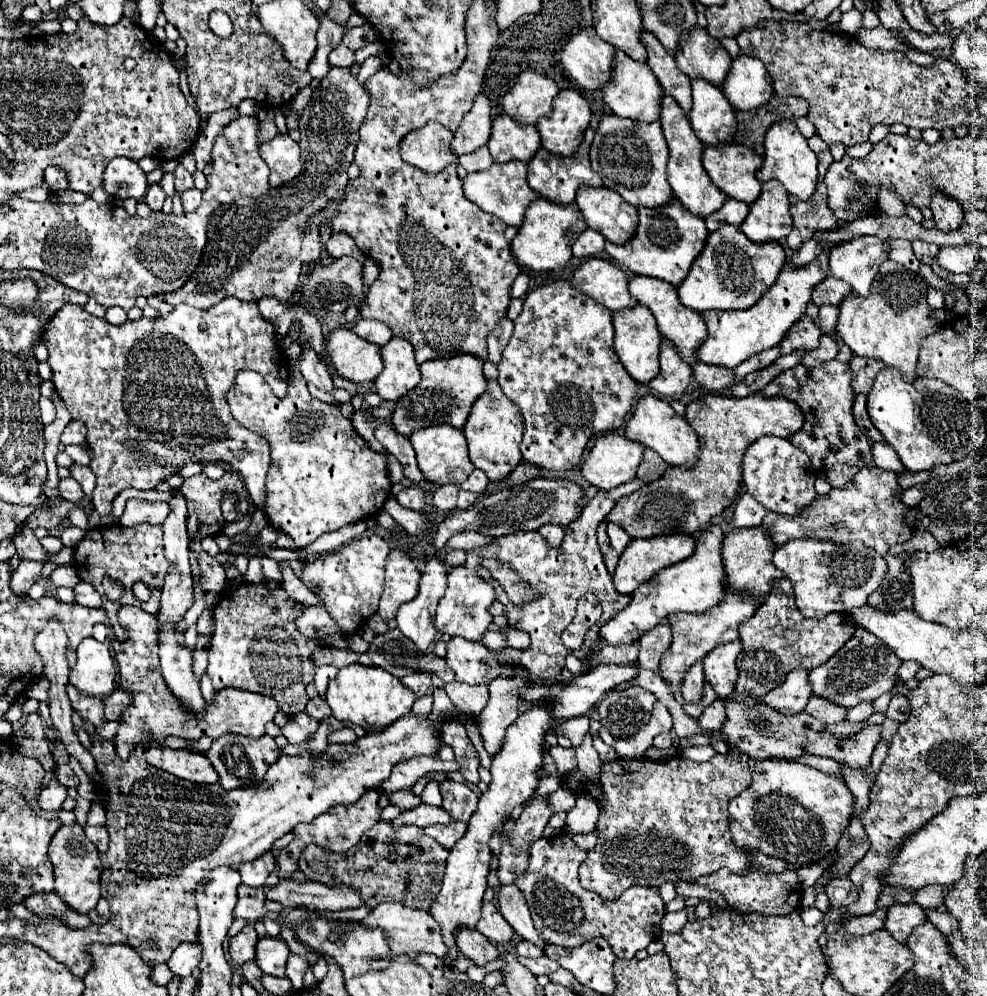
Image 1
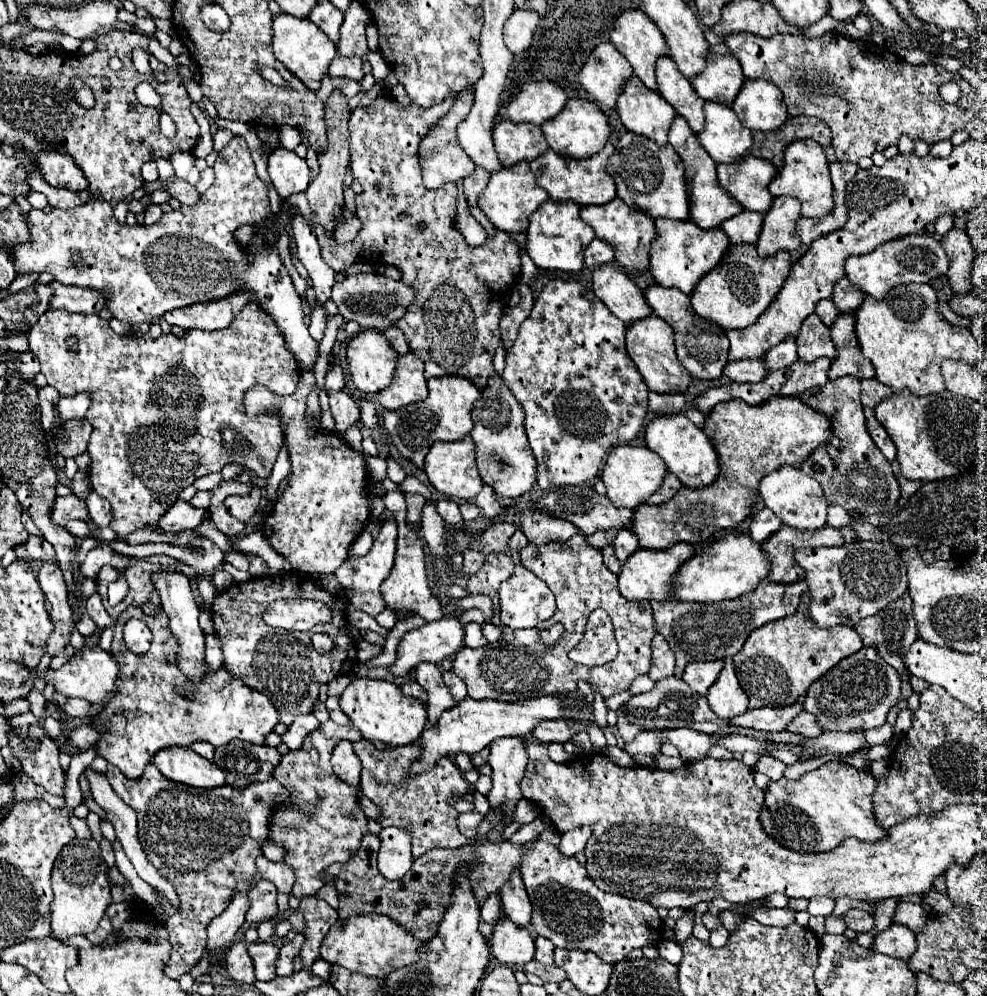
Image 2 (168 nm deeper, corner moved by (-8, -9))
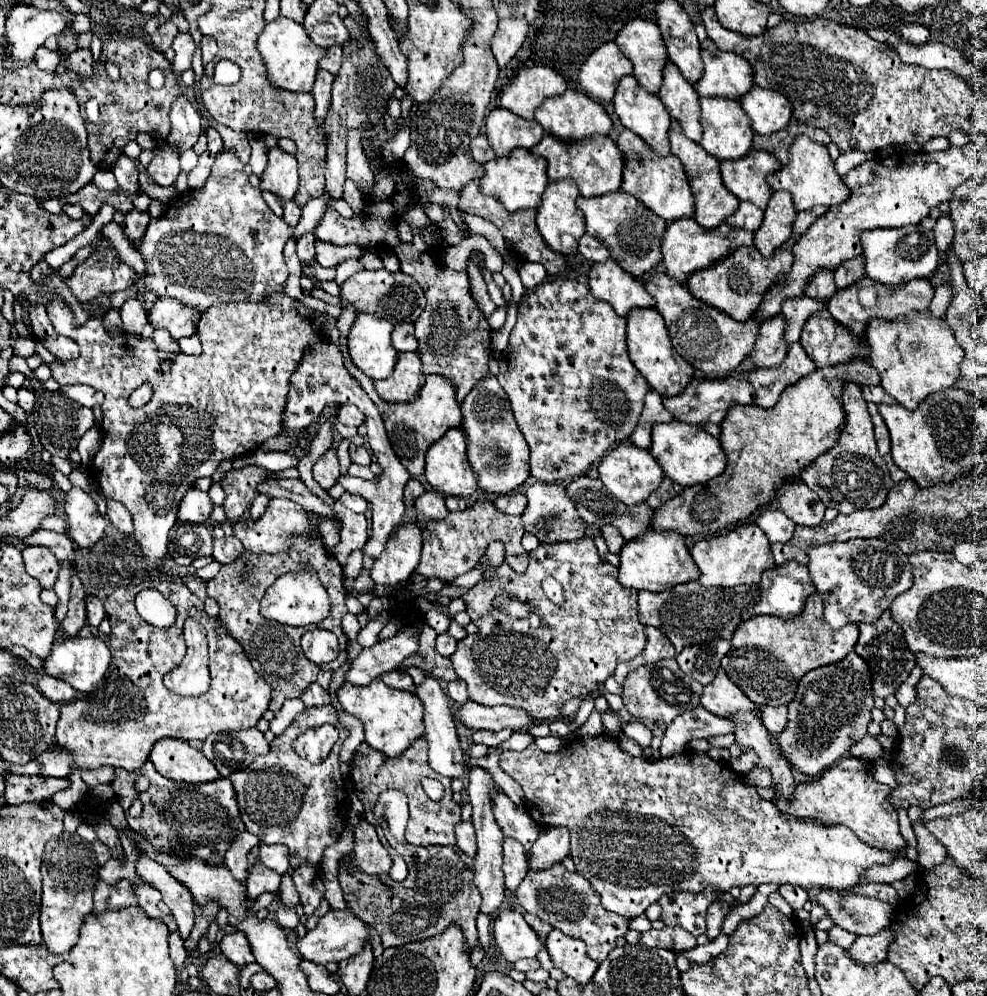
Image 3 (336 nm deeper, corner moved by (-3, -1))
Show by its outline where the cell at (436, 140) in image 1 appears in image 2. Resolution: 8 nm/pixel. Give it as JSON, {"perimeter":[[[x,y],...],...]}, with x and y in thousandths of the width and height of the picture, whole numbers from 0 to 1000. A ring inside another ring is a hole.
{"perimeter":[[[470,89],[468,93],[464,93],[464,99],[462,99],[462,103],[456,107],[454,115],[450,115],[450,117],[446,119],[446,123],[442,123],[442,126],[434,132],[434,136],[426,142],[426,154],[424,154],[424,158],[426,158],[426,170],[428,170],[430,188],[434,188],[434,190],[444,190],[444,188],[448,188],[450,184],[462,184],[462,182],[466,182],[466,180],[478,176],[478,172],[480,172],[482,166],[480,166],[478,160],[470,154],[470,150],[466,148],[466,144],[464,144],[464,140],[462,140],[462,128],[464,128],[464,123],[468,123],[470,117],[474,115],[478,103],[480,103],[480,93],[478,93],[478,91]]]}

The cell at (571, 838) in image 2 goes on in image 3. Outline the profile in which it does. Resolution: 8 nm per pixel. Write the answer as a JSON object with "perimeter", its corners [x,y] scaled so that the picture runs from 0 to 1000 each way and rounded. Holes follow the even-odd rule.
{"perimeter":[[[550,830],[542,850],[538,854],[536,870],[552,872],[576,858],[576,832],[574,830]]]}

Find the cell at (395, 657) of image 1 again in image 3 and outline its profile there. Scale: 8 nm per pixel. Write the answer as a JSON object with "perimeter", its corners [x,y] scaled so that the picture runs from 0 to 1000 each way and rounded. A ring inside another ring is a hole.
{"perimeter":[[[469,682],[455,684],[455,686],[453,686],[453,698],[455,698],[461,706],[471,706],[471,704],[475,702],[475,698],[473,698],[473,690],[471,690],[471,684],[469,684]]]}

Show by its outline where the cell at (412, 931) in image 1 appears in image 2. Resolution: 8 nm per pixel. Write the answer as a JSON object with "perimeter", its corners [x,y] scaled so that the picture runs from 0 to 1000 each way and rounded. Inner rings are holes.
{"perimeter":[[[375,917],[375,919],[357,919],[353,923],[342,923],[332,939],[326,945],[324,951],[324,963],[332,967],[340,967],[344,971],[351,971],[355,975],[365,975],[373,979],[381,979],[387,983],[393,979],[397,973],[405,973],[411,969],[421,967],[424,961],[424,951],[430,947],[419,943],[415,937],[411,937],[403,927],[399,927],[391,919]]]}

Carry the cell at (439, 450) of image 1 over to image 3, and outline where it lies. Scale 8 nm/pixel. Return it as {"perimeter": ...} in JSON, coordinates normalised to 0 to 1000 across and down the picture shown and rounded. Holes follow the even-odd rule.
{"perimeter":[[[467,429],[455,431],[431,457],[431,479],[451,497],[475,499],[483,491],[483,479],[473,461],[473,445]]]}

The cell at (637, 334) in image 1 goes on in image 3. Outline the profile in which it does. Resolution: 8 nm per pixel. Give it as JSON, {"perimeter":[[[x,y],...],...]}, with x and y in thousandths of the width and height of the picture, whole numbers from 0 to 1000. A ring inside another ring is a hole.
{"perimeter":[[[662,308],[643,310],[635,316],[635,352],[647,374],[672,399],[688,397],[688,393],[692,393],[692,389],[702,381],[704,370],[696,362],[692,362],[690,356],[686,356],[684,348],[680,346],[674,322]]]}

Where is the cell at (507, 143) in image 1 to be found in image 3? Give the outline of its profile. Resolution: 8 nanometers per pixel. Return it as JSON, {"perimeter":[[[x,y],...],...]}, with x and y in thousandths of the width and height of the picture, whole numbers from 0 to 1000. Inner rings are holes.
{"perimeter":[[[502,107],[491,119],[491,136],[506,158],[516,156],[522,148],[542,148],[550,134],[552,132],[544,121],[528,119],[510,107]]]}

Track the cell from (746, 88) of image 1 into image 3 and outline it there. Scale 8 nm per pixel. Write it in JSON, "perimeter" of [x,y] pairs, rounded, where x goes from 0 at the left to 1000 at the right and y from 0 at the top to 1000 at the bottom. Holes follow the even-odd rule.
{"perimeter":[[[763,85],[753,99],[749,99],[753,111],[761,119],[761,128],[769,136],[779,136],[793,130],[801,119],[801,103],[783,89]]]}

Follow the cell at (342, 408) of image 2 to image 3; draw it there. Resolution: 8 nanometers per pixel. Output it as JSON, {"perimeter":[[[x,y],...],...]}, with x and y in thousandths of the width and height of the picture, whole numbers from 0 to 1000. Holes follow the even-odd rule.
{"perimeter":[[[345,407],[341,413],[341,423],[348,427],[364,429],[368,425],[368,415],[360,407]]]}

